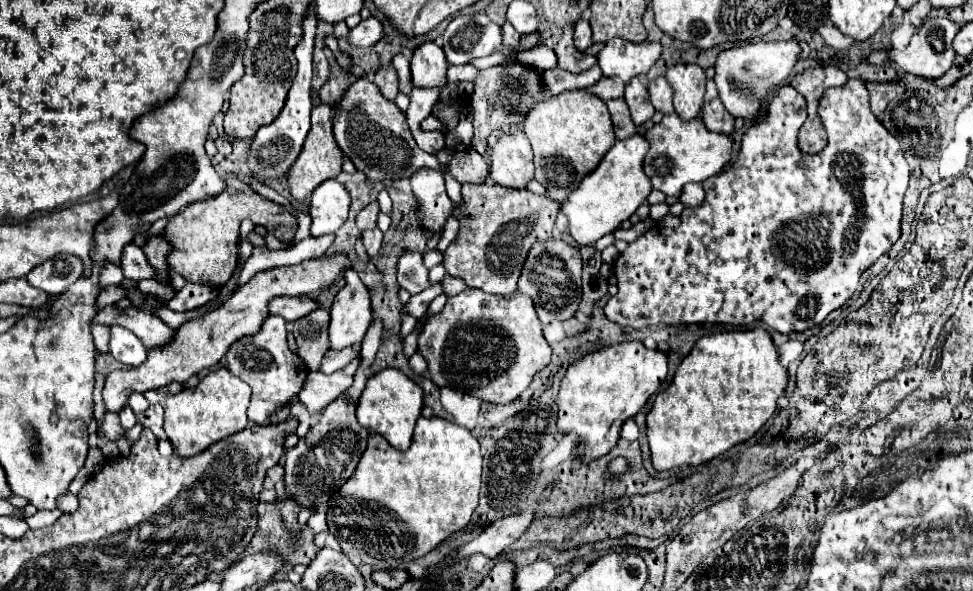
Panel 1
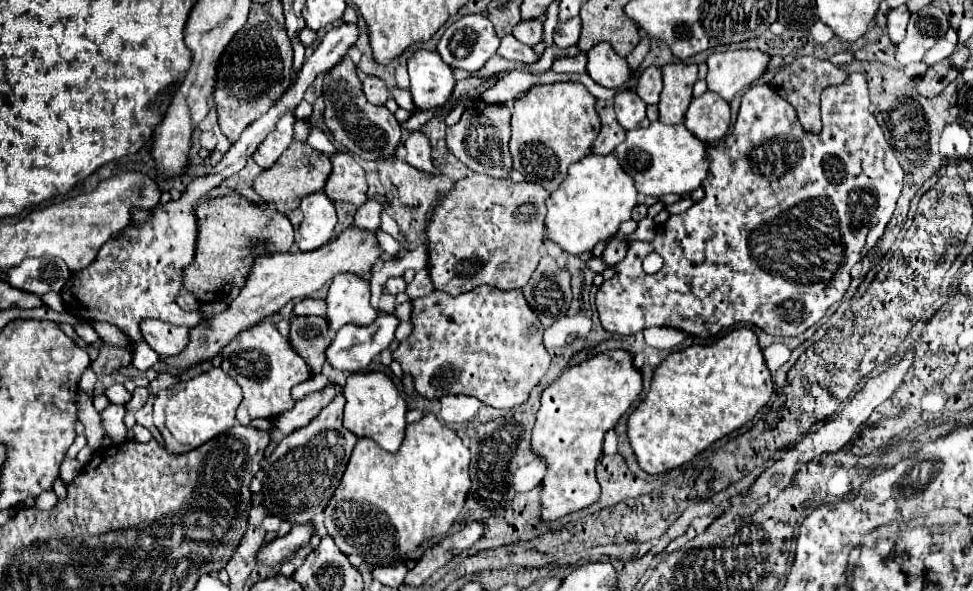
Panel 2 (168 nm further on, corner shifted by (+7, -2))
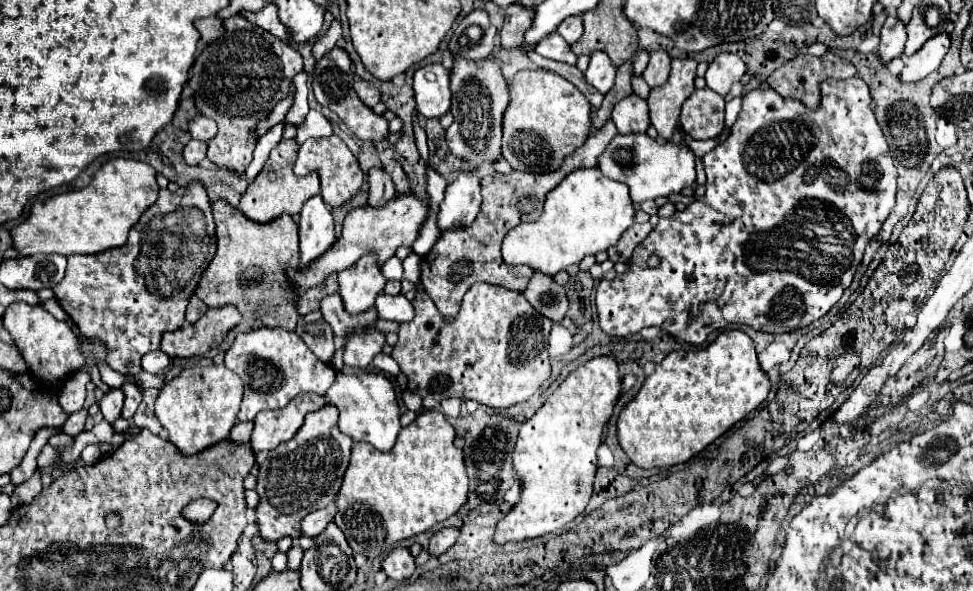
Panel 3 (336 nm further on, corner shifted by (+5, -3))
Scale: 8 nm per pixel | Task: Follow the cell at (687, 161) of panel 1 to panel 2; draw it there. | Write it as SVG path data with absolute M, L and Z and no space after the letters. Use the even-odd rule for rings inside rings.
M653 122L647 128L635 128L627 132L627 140L617 146L615 154L623 170L635 180L635 188L643 196L661 196L661 194L679 194L687 196L691 190L699 188L709 172L707 144L693 136L683 124L667 126Z

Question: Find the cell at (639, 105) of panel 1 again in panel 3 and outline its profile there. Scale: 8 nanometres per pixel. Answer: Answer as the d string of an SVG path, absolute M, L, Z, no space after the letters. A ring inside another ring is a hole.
M629 95L621 99L613 109L613 123L619 133L645 133L649 123L647 101L637 95Z

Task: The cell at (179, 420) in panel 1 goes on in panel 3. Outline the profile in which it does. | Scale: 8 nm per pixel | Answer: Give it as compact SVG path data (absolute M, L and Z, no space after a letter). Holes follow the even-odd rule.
M197 365L183 369L177 377L163 385L155 401L155 413L161 425L169 431L169 441L175 443L183 455L195 455L229 437L231 427L237 423L241 397L243 385L237 373L225 365Z

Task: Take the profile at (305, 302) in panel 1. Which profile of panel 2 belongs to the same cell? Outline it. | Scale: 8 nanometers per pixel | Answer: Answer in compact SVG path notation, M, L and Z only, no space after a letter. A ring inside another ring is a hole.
M305 298L305 300L299 300L293 306L293 314L295 316L309 316L309 314L325 316L325 300L321 300L321 298Z

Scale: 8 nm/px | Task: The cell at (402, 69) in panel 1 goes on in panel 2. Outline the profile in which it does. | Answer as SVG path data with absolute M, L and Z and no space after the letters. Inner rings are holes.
M395 86L395 88L391 88L391 98L397 102L397 106L399 108L405 108L405 110L413 110L413 102L411 102L411 94L409 94L409 90L407 88L399 88L399 86Z

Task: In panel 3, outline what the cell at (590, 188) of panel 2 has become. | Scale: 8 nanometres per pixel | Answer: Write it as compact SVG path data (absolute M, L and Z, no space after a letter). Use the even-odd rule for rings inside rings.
M597 167L577 169L577 171L569 173L553 191L547 193L543 213L537 221L521 223L505 235L501 255L507 265L527 265L533 271L541 271L545 275L555 275L555 273L567 269L569 265L579 265L581 259L587 255L597 255L599 251L607 251L609 247L617 245L623 231L633 225L633 215L635 215L635 205L631 203L631 197L627 195L625 183L607 179Z

